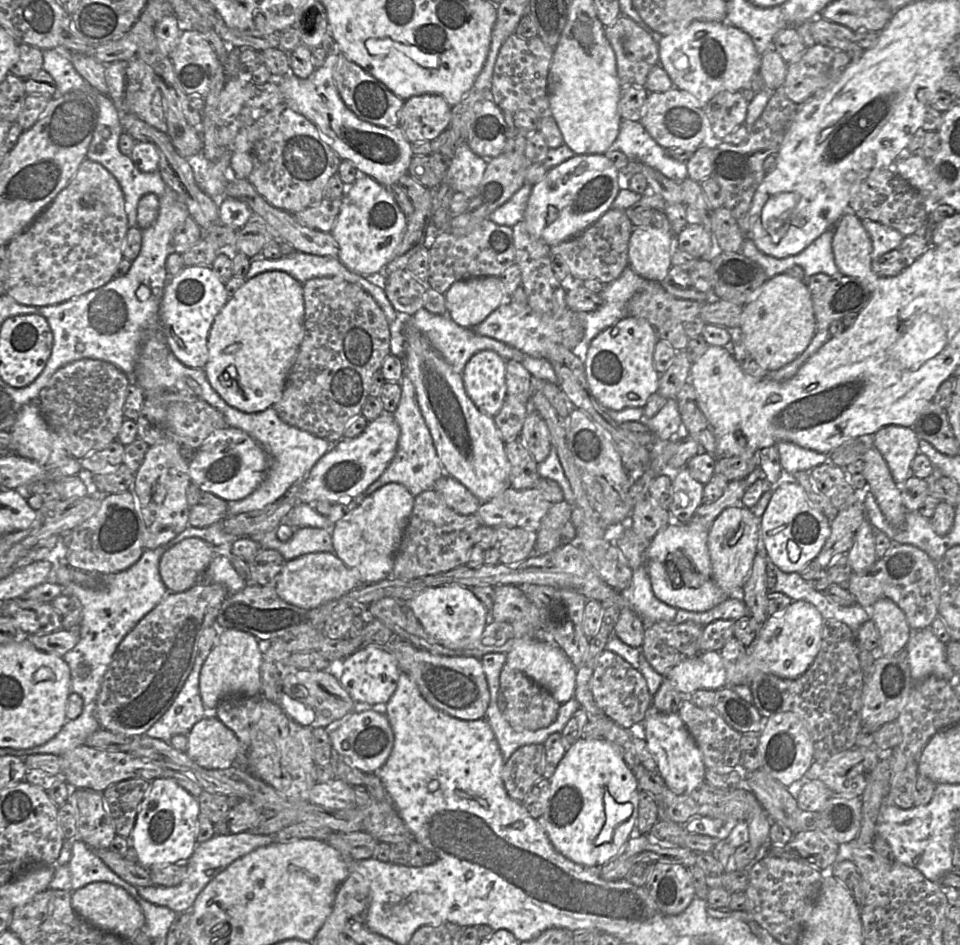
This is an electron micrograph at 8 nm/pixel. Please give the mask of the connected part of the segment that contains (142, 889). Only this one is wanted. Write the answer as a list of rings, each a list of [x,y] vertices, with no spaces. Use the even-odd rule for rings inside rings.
[[[251,832],[230,835],[215,834],[211,839],[197,843],[193,854],[186,861],[186,877],[179,885],[172,887],[157,885],[136,886],[135,888],[142,898],[155,905],[167,907],[177,914],[190,912],[199,893],[215,876],[238,858],[275,841],[274,835],[258,835]]]

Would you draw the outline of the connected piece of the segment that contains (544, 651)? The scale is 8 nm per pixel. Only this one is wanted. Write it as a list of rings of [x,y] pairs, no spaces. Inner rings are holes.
[[[535,637],[523,639],[506,653],[506,664],[512,669],[521,671],[548,690],[560,704],[566,703],[574,697],[578,669],[574,667],[563,651],[551,641]]]

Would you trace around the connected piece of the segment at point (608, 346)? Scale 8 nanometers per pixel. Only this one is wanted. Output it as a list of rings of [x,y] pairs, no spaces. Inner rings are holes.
[[[626,316],[613,326],[599,333],[589,344],[583,356],[587,380],[593,396],[607,410],[642,407],[659,389],[660,374],[655,370],[653,356],[659,338],[656,329],[645,319]]]

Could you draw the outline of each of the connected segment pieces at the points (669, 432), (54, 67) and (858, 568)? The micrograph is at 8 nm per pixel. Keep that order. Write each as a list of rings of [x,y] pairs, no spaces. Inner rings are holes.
[[[668,399],[655,416],[649,419],[643,417],[641,421],[651,429],[658,440],[678,441],[688,436],[675,399]]]
[[[66,48],[43,50],[43,70],[54,79],[57,95],[63,95],[72,90],[91,89],[71,63],[70,52]]]
[[[869,520],[859,527],[847,556],[853,573],[864,573],[876,561],[875,530]]]

